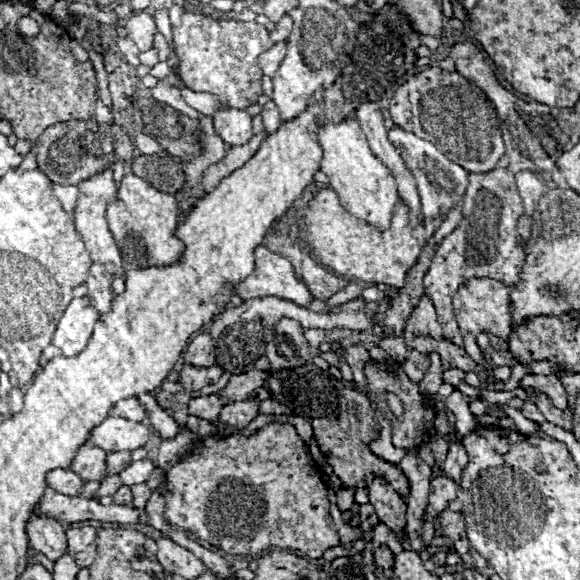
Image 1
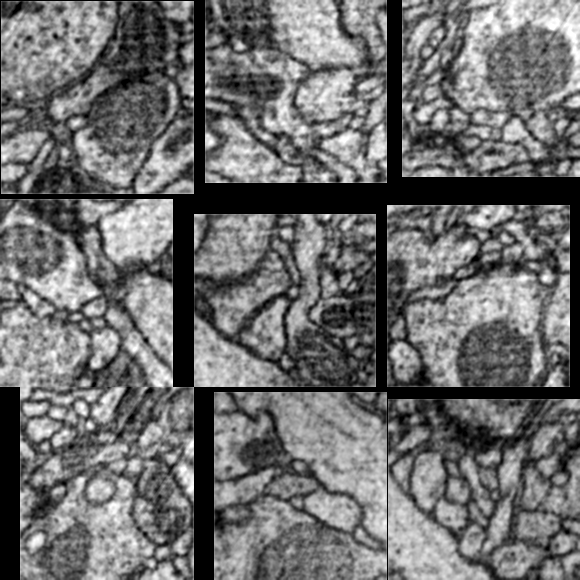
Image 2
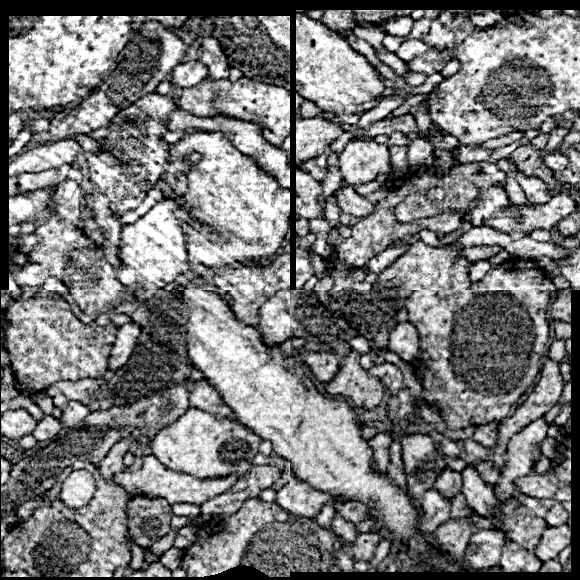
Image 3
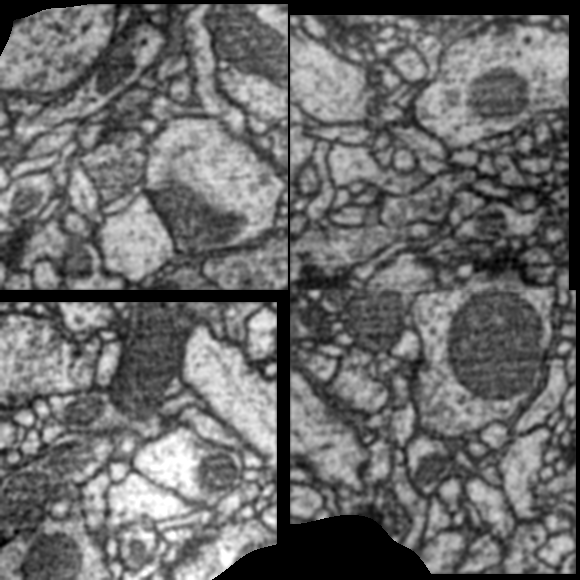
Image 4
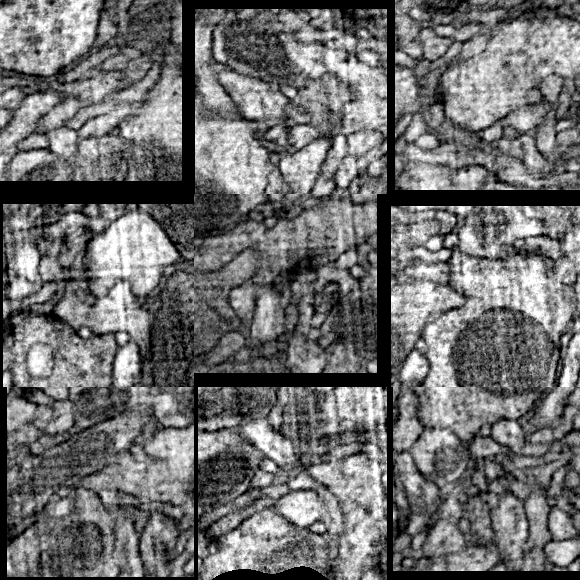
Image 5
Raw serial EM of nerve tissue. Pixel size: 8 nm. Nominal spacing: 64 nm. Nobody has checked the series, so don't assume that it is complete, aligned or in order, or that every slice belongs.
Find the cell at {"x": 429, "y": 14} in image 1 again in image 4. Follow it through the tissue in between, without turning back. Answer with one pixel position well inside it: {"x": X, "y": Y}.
{"x": 62, "y": 135}

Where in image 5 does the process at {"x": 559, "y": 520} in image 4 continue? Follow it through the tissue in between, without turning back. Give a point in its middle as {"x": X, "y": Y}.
{"x": 562, "y": 528}

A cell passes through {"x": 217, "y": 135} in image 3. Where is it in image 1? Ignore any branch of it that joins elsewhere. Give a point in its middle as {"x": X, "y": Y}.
{"x": 338, "y": 241}

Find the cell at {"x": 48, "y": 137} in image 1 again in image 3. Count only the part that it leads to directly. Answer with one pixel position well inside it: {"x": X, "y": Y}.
{"x": 149, "y": 519}

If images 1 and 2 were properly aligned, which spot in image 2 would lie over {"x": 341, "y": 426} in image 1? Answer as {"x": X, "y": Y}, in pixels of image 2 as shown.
{"x": 417, "y": 256}

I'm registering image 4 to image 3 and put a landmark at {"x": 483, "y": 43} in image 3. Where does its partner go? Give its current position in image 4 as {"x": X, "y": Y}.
{"x": 466, "y": 48}

